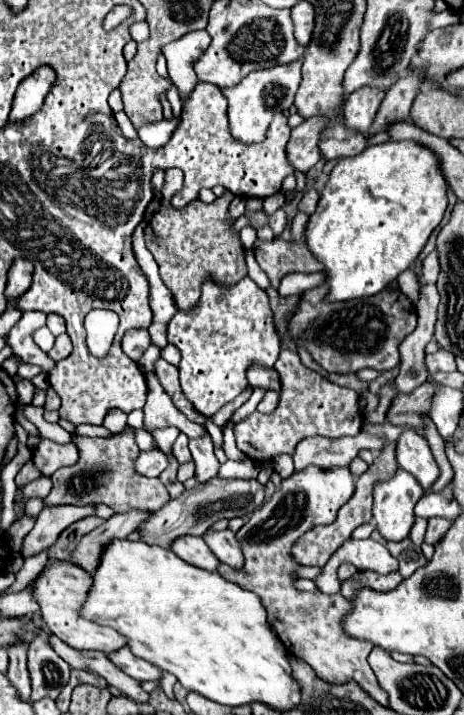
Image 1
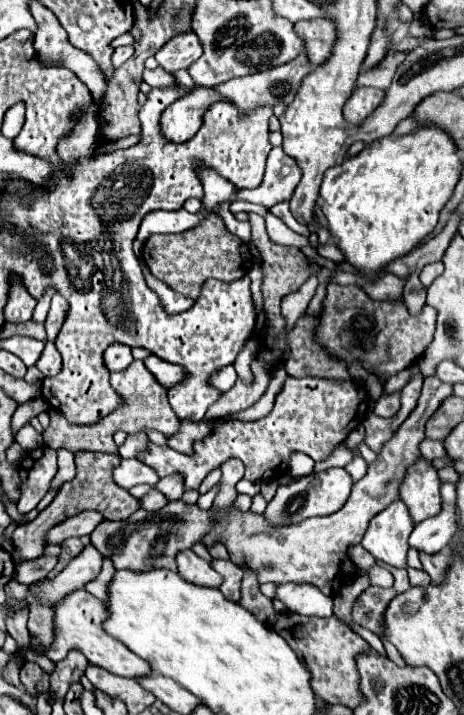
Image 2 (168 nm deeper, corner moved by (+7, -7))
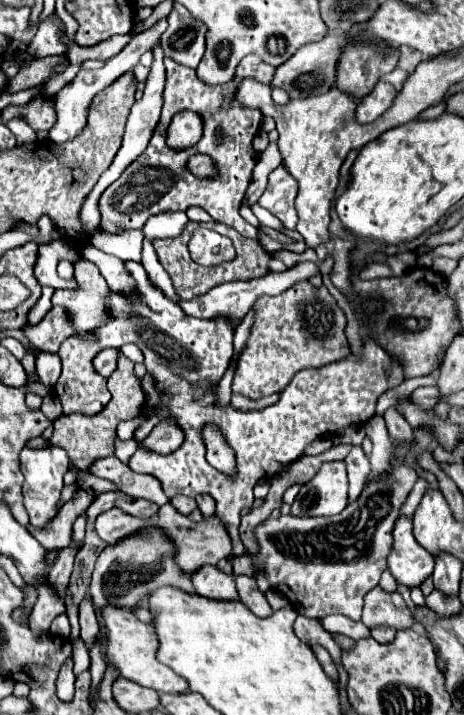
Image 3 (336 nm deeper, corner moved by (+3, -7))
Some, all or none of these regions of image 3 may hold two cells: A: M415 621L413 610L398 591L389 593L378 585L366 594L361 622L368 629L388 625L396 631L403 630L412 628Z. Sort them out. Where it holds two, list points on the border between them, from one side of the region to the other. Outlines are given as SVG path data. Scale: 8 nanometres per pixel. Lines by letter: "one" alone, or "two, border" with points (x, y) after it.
A: one

